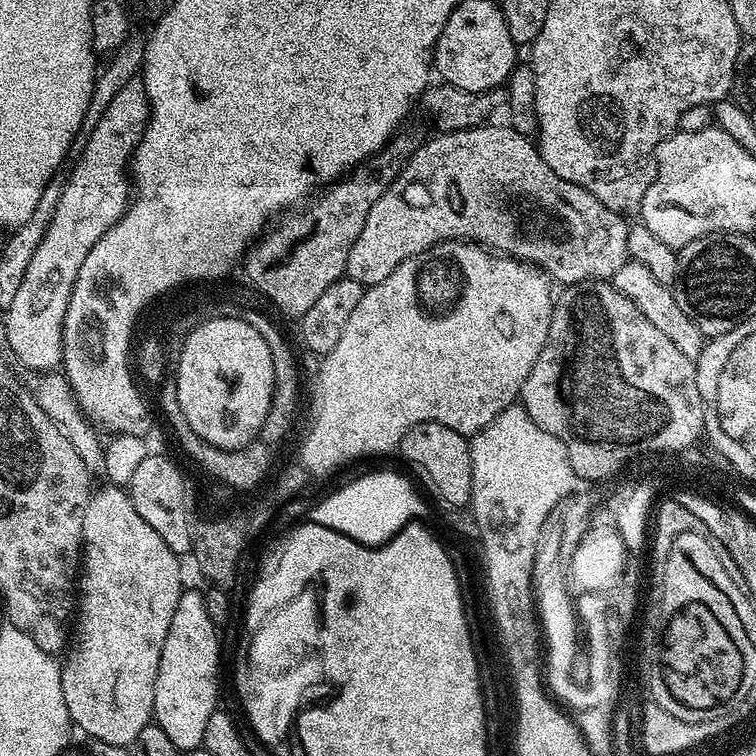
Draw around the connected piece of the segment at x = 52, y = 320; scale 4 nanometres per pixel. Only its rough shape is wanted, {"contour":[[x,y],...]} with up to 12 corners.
{"contour":[[137,75],[84,140],[14,302],[25,369],[64,359],[70,294],[128,208],[148,125]]}

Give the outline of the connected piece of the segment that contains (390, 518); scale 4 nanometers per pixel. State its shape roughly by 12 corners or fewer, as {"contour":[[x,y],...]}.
{"contour":[[372,472],[310,508],[311,523],[385,544],[419,517],[417,485]]}

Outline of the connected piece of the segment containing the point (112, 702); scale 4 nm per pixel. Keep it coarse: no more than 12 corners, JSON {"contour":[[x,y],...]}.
{"contour":[[123,487],[82,518],[62,698],[135,745],[182,591]]}

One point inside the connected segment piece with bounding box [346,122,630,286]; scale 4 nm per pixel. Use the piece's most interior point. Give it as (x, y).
(488, 185)

